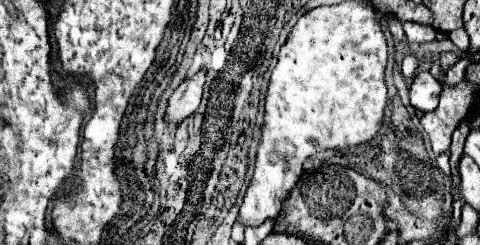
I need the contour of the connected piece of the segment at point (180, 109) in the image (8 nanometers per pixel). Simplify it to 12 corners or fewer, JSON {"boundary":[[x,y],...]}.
{"boundary":[[205,68],[169,98],[165,120],[181,122],[201,102]]}

